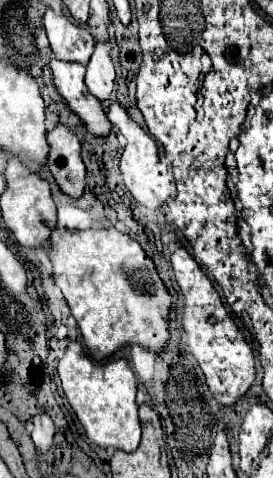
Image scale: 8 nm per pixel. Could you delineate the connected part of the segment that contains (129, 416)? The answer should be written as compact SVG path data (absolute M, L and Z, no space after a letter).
M71 342L57 366L61 386L69 406L81 422L85 434L101 448L117 448L135 452L141 440L141 424L137 416L137 378L127 360L113 360L99 364L87 358L79 342Z

